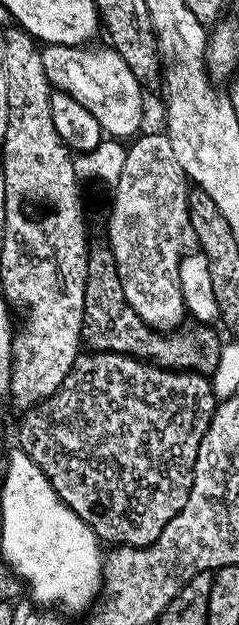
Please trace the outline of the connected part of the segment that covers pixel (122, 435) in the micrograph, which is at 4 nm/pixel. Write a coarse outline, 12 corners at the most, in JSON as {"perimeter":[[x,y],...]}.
{"perimeter":[[88,351],[18,445],[101,542],[188,501],[207,376]]}

